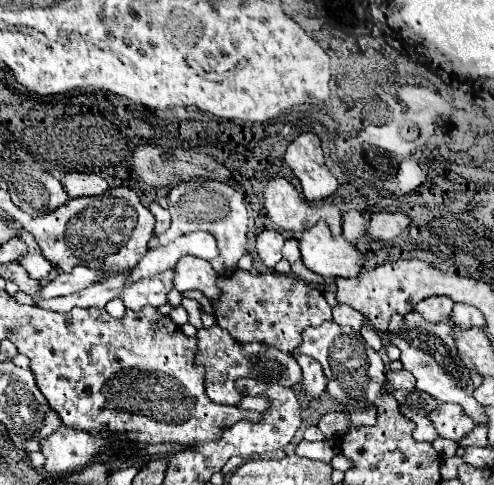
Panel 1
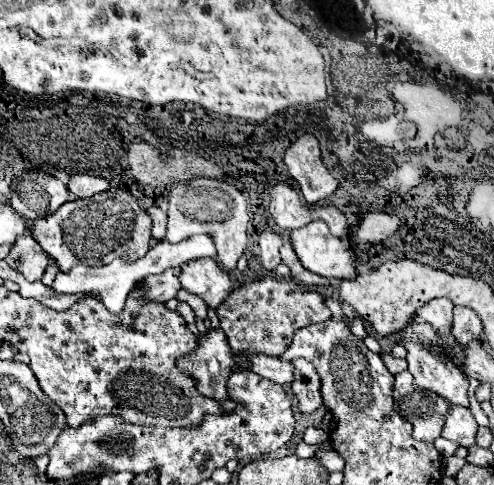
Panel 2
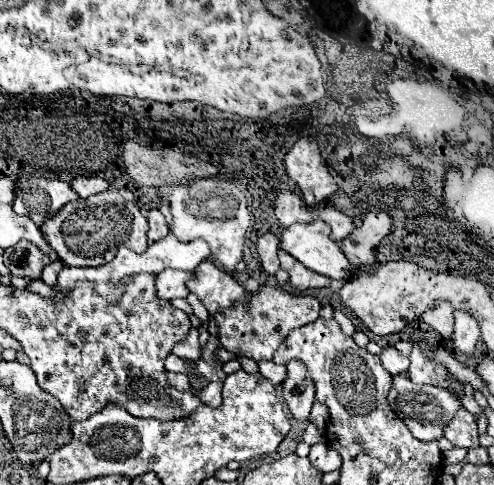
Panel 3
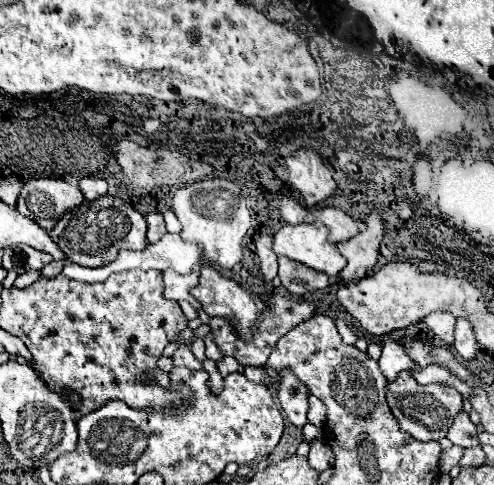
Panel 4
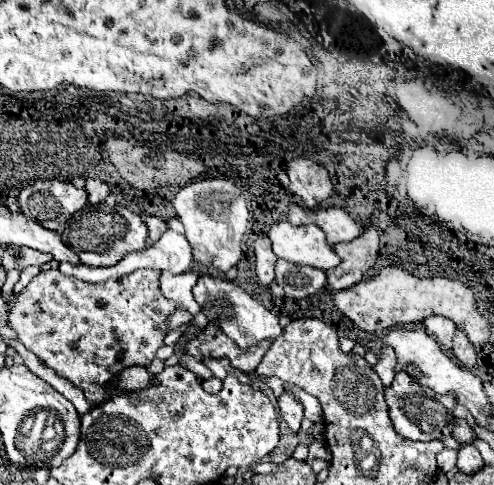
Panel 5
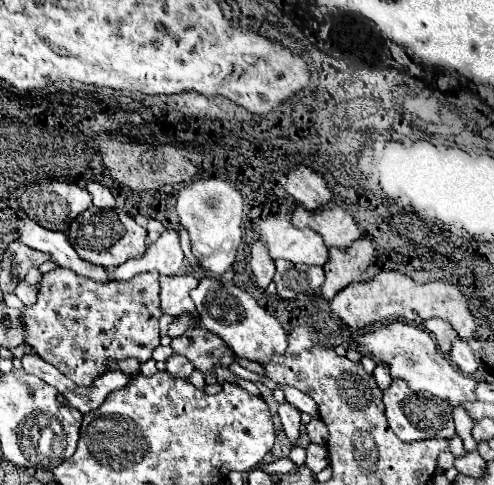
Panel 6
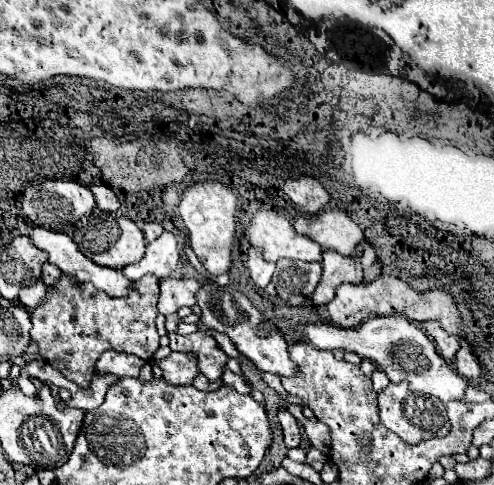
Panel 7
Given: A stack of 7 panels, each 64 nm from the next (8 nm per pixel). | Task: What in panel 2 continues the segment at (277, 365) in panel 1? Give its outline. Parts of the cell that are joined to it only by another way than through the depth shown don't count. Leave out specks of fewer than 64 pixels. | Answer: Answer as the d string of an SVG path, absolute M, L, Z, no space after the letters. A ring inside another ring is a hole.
M218 328L201 334L198 347L190 356L176 360L176 368L182 368L182 372L194 380L200 394L214 400L226 400L226 380L230 368L236 364L232 360L234 354L236 352L230 350L224 332ZM246 354L254 368L258 366L258 372L262 378L268 378L272 380L274 384L290 384L292 382L292 364L290 362L282 362L280 358L272 358L272 356L266 356L266 354Z

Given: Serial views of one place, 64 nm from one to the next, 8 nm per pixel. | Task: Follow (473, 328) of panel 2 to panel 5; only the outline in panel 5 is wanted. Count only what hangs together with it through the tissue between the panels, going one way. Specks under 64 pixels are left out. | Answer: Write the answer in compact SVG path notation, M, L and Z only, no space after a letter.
M456 330L456 336L454 336L454 346L452 346L452 354L454 358L468 370L472 370L476 366L476 352L474 352L474 346L468 342L466 334L462 330Z

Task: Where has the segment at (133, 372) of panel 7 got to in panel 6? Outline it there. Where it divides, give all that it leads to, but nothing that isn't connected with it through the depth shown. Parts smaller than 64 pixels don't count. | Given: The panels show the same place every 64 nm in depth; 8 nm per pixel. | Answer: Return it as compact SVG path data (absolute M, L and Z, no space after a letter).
M112 360L112 364L108 364L110 370L120 370L128 376L136 376L140 370L140 362L138 360Z

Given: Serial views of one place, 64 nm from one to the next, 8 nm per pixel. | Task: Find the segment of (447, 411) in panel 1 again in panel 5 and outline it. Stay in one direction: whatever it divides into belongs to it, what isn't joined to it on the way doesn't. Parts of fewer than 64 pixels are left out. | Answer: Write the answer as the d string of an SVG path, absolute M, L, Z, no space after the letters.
M458 422L458 424L454 426L454 430L452 430L452 436L454 436L458 442L462 442L462 444L472 442L472 440L476 438L474 430L472 430L472 428L470 428L466 422Z

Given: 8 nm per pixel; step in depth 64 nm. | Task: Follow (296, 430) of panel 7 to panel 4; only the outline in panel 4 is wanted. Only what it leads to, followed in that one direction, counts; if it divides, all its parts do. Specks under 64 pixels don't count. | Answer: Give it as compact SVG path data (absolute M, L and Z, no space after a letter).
M284 370L280 374L280 390L278 400L282 410L286 412L286 418L296 428L302 428L306 424L306 412L308 412L308 388L290 372Z

